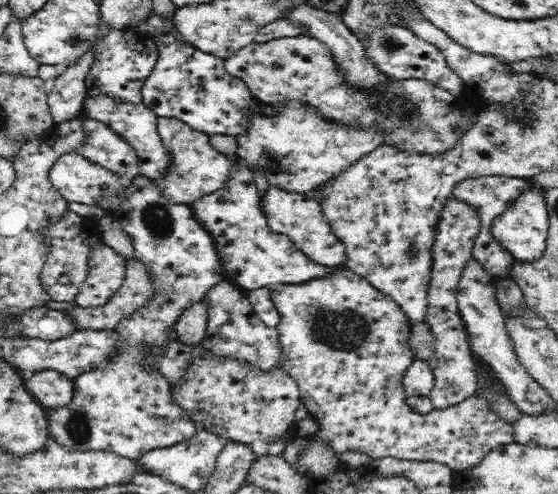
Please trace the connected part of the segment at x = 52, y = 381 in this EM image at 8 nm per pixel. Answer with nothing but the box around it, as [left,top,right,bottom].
[24,369,73,406]

